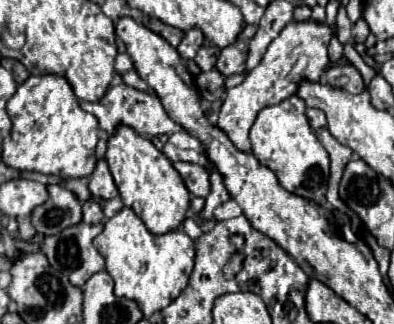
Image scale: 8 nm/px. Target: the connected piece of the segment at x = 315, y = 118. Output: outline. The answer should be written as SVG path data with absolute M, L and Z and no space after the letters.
M307 109L307 119L309 119L309 125L317 131L321 127L327 127L327 117L323 111L319 109Z

